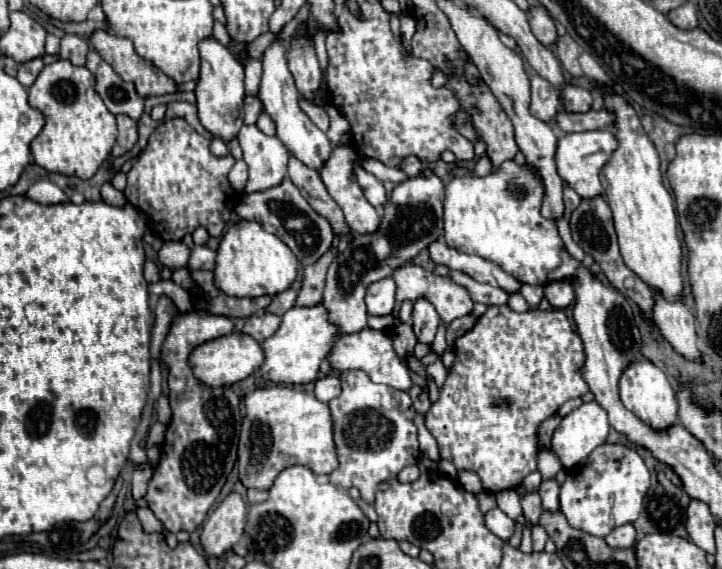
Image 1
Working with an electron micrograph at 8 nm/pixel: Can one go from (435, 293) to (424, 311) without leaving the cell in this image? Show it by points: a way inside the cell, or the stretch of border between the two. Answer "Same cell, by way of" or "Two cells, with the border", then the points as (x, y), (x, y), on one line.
Two cells, with the border (414, 303), (420, 299), (427, 299), (435, 306), (435, 310), (437, 310), (437, 314), (441, 317), (442, 323)

